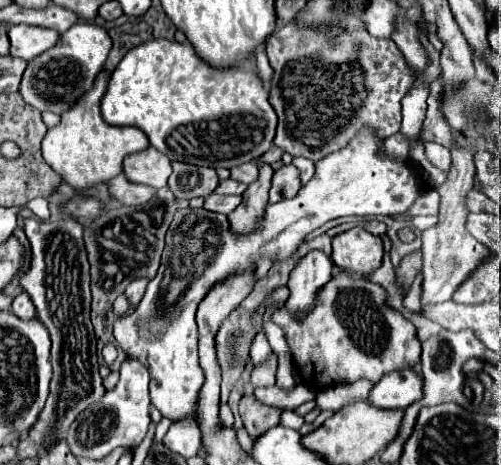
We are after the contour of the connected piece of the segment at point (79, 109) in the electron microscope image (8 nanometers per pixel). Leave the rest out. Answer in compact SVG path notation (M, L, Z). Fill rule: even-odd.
M105 71L97 77L91 91L81 97L81 103L75 103L65 115L61 115L61 123L51 127L43 137L43 159L45 163L57 171L63 181L67 181L73 189L85 191L95 185L103 185L113 177L123 173L123 159L131 153L143 151L149 147L147 135L137 127L111 127L103 121L99 111L99 101L107 89Z

